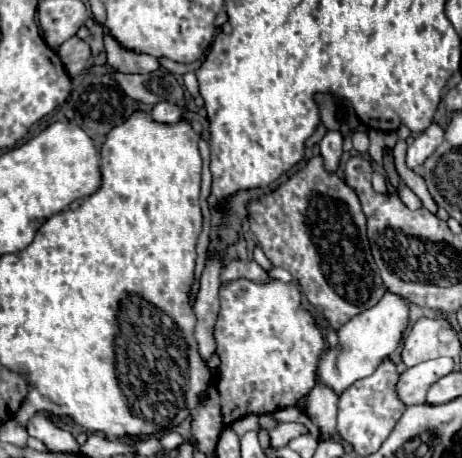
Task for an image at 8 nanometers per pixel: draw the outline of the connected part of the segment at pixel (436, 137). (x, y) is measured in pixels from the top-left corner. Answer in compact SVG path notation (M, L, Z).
M432 124L428 130L418 134L414 138L414 144L408 146L408 156L406 156L406 166L410 170L418 170L424 160L442 144L444 140L444 130L438 124Z

